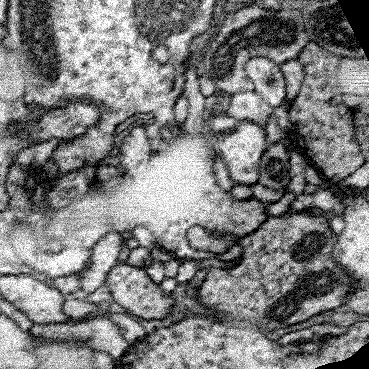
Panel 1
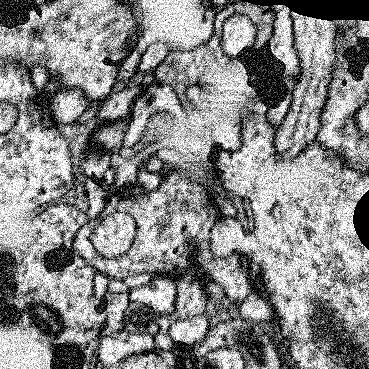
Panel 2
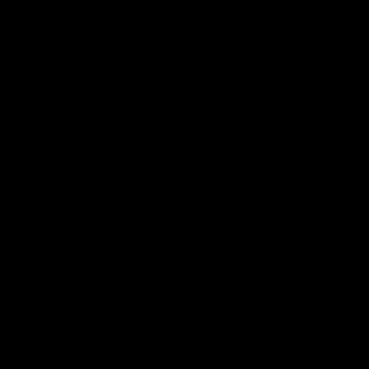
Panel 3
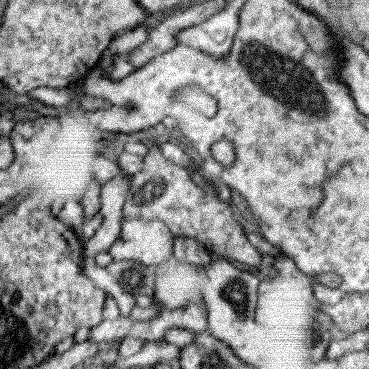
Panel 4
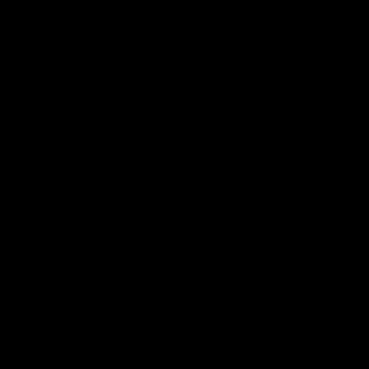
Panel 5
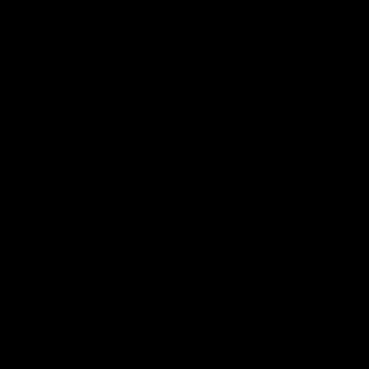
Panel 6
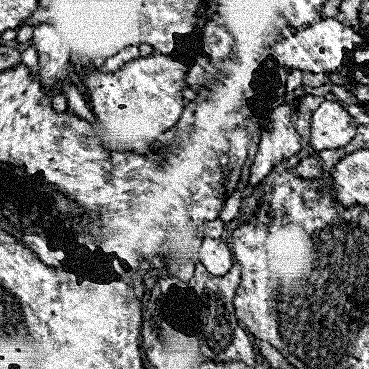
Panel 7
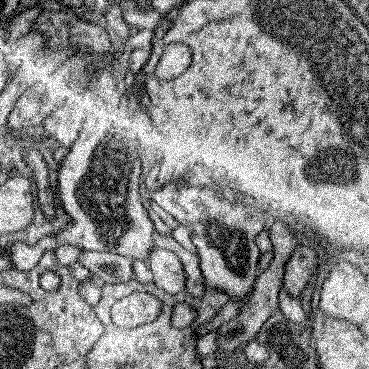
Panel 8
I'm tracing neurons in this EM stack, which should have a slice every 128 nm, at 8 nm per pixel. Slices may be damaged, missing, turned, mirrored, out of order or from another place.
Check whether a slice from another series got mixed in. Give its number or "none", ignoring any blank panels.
7

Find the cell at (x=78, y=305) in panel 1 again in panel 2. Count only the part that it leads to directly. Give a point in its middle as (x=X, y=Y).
(x=157, y=53)

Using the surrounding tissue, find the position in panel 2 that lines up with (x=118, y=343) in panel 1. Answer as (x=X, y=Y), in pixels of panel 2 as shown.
(x=72, y=100)

